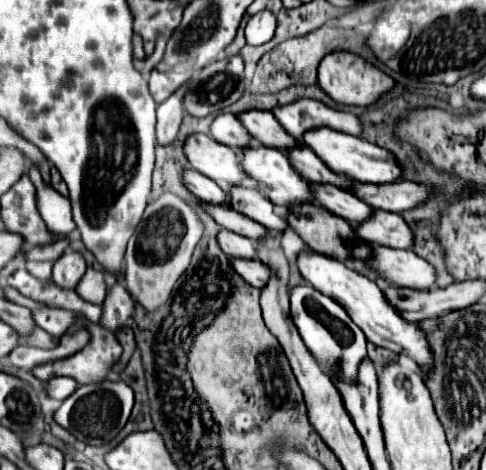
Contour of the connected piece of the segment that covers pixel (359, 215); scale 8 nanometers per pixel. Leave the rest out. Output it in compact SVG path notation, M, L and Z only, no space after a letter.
M313 185L313 191L315 191L315 201L319 201L331 213L335 213L335 215L339 215L343 219L349 219L349 223L361 225L367 219L371 219L373 213L375 213L375 209L369 207L365 201L357 199L349 191L341 191L339 187Z

